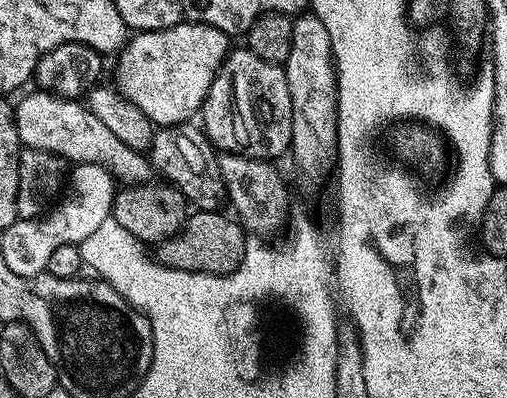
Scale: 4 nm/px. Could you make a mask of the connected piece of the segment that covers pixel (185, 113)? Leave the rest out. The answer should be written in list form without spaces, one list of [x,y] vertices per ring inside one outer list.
[[[183,21],[169,29],[140,31],[120,50],[115,88],[130,99],[156,127],[180,127],[204,108],[210,87],[230,52],[229,34],[199,21]]]

